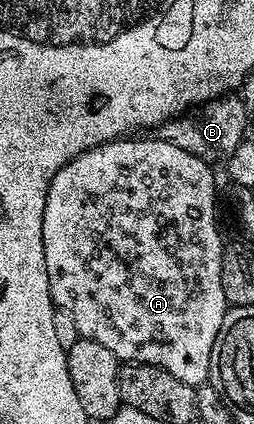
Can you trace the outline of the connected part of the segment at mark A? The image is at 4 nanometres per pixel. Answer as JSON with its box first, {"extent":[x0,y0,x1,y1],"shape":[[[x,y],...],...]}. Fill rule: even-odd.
{"extent":[43,136,227,388],"shape":[[[122,136],[116,142],[105,142],[102,146],[75,156],[63,164],[59,172],[55,172],[47,192],[47,204],[43,208],[43,256],[47,264],[49,291],[54,307],[67,311],[71,320],[75,320],[78,335],[99,340],[103,348],[111,348],[118,363],[142,362],[158,366],[171,372],[175,380],[183,380],[183,384],[196,388],[209,382],[211,352],[215,348],[215,336],[219,336],[219,328],[227,309],[221,275],[223,237],[221,238],[221,230],[217,227],[217,182],[213,179],[214,167],[199,160],[199,156],[191,156],[191,152],[183,152],[183,148],[174,142],[156,136],[141,137],[145,136]]]}

